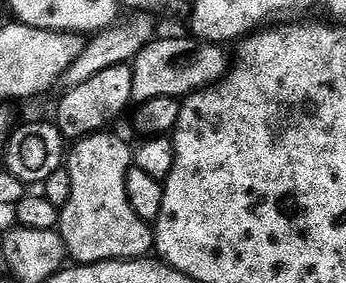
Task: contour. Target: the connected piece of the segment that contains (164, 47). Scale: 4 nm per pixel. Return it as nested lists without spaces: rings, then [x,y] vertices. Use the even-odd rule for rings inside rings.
[[[190,35],[184,37],[160,36],[143,48],[131,65],[133,71],[132,102],[142,103],[158,97],[186,99],[199,89],[206,89],[223,80],[229,60],[218,45],[204,43]]]

